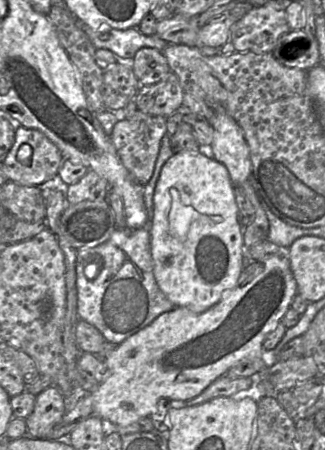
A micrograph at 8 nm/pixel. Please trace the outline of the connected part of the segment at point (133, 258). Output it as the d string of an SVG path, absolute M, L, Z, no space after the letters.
M166 133L161 141L153 175L143 187L143 200L147 211L144 226L139 229L116 228L106 242L92 248L77 249L77 314L82 321L100 331L106 342L118 345L148 326L160 314L175 308L156 282L150 246L154 191L163 165L173 154L175 153L169 134Z

